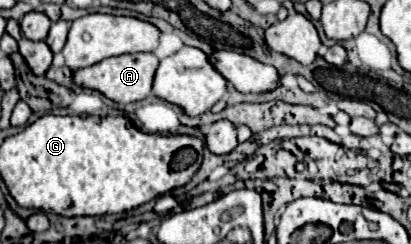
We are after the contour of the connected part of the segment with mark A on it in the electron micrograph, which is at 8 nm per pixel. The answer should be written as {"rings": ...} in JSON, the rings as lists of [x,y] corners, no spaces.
{"rings":[[[134,52],[134,54],[124,54],[124,56],[112,56],[112,58],[106,58],[98,64],[94,64],[94,66],[74,70],[72,82],[80,88],[98,90],[100,94],[104,94],[112,102],[126,104],[126,102],[136,102],[136,100],[144,100],[146,96],[150,96],[152,78],[154,78],[156,68],[158,68],[158,58],[154,54]]]}

